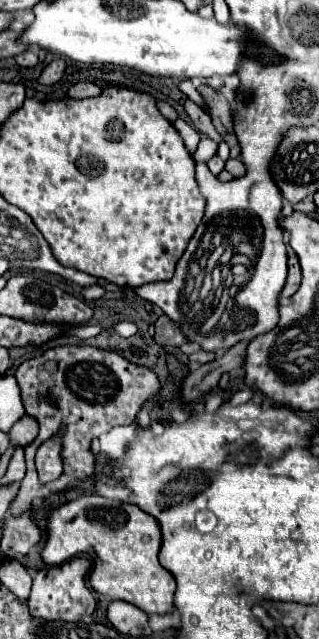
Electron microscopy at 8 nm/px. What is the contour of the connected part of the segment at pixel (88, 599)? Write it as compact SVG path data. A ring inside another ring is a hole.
M73 557L61 565L45 565L33 575L33 589L29 595L29 611L37 619L45 621L79 621L83 615L91 615L95 611L93 591L87 587L87 573L91 569L91 561L87 557Z

